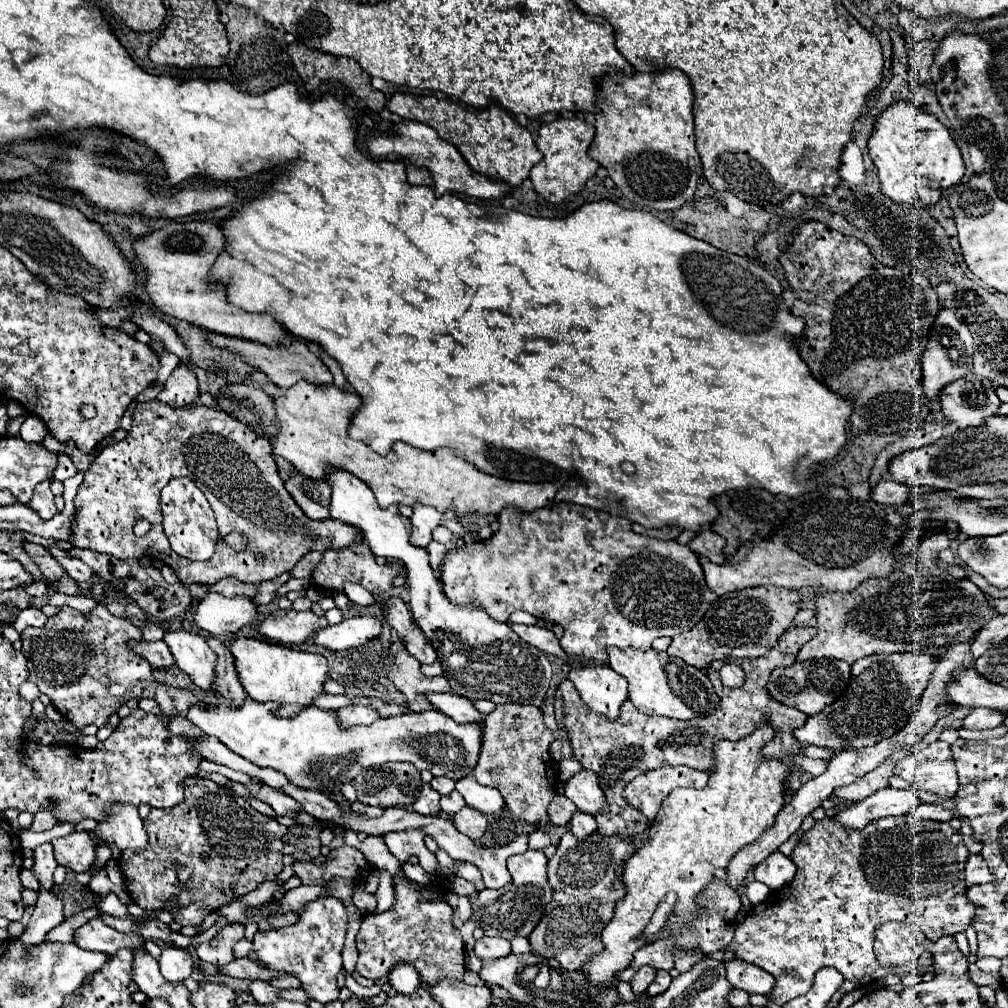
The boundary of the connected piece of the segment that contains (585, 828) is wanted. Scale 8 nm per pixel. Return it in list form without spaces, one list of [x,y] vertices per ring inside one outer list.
[[[578,812],[578,816],[574,816],[574,820],[570,822],[570,832],[578,840],[584,840],[584,838],[588,838],[588,836],[592,836],[596,832],[596,820],[590,814]]]

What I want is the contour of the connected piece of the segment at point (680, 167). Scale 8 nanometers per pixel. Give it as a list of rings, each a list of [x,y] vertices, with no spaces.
[[[680,70],[636,76],[604,76],[600,80],[600,114],[586,116],[596,128],[590,158],[604,166],[618,190],[634,204],[668,212],[692,200],[702,178],[700,154],[694,142],[694,92]]]

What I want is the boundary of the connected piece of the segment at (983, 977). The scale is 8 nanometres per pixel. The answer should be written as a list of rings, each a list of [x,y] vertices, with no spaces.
[[[970,964],[970,976],[974,980],[974,984],[978,986],[996,986],[996,980],[994,980],[994,974],[984,974],[976,964]]]

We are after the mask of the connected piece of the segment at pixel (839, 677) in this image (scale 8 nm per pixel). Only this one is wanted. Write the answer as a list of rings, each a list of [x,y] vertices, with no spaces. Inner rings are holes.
[[[796,660],[792,666],[776,668],[770,674],[766,690],[780,704],[798,708],[800,712],[810,716],[810,714],[818,714],[824,706],[832,704],[842,694],[848,680],[850,680],[850,664],[848,662],[842,662],[842,660],[804,660],[804,662],[798,662]]]

